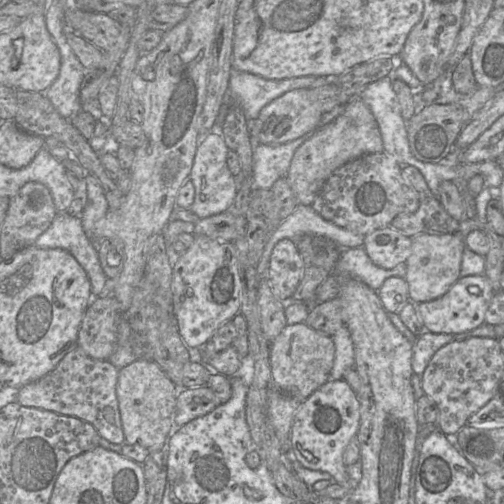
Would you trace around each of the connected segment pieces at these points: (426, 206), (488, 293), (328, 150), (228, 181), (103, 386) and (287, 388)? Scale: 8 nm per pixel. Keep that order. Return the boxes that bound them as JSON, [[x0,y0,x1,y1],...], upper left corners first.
[[390,165,459,236],[416,274,494,334],[287,97,382,205],[189,133,239,219],[17,347,125,445],[270,323,335,401]]

